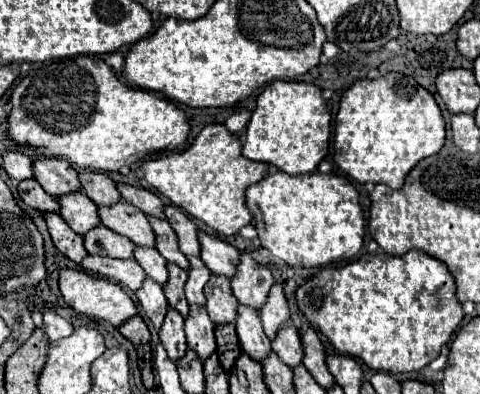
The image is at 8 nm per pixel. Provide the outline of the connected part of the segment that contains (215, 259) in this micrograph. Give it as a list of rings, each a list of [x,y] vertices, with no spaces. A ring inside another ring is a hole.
[[[199,231],[199,243],[201,243],[199,257],[209,267],[211,273],[225,275],[225,277],[231,277],[235,273],[235,267],[239,261],[239,251],[233,245],[229,245],[229,243],[221,241],[219,237],[209,235],[205,231]]]

